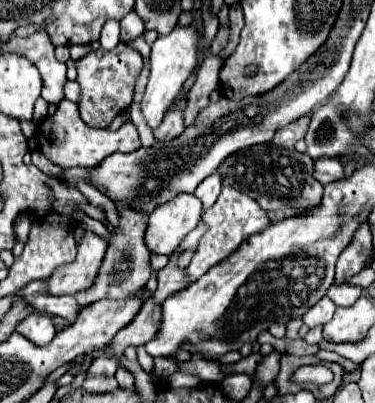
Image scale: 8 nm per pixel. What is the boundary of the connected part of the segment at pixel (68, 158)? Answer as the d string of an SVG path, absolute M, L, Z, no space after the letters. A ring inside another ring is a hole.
M62 100L62 104L58 104L58 110L44 118L38 126L36 132L36 140L38 140L38 148L40 152L56 166L60 168L94 168L98 166L104 158L108 158L114 152L134 152L140 148L140 138L138 138L138 130L132 122L126 122L122 128L118 130L110 130L110 128L90 128L86 126L86 122L80 118L78 114L78 106L76 102L70 100Z

